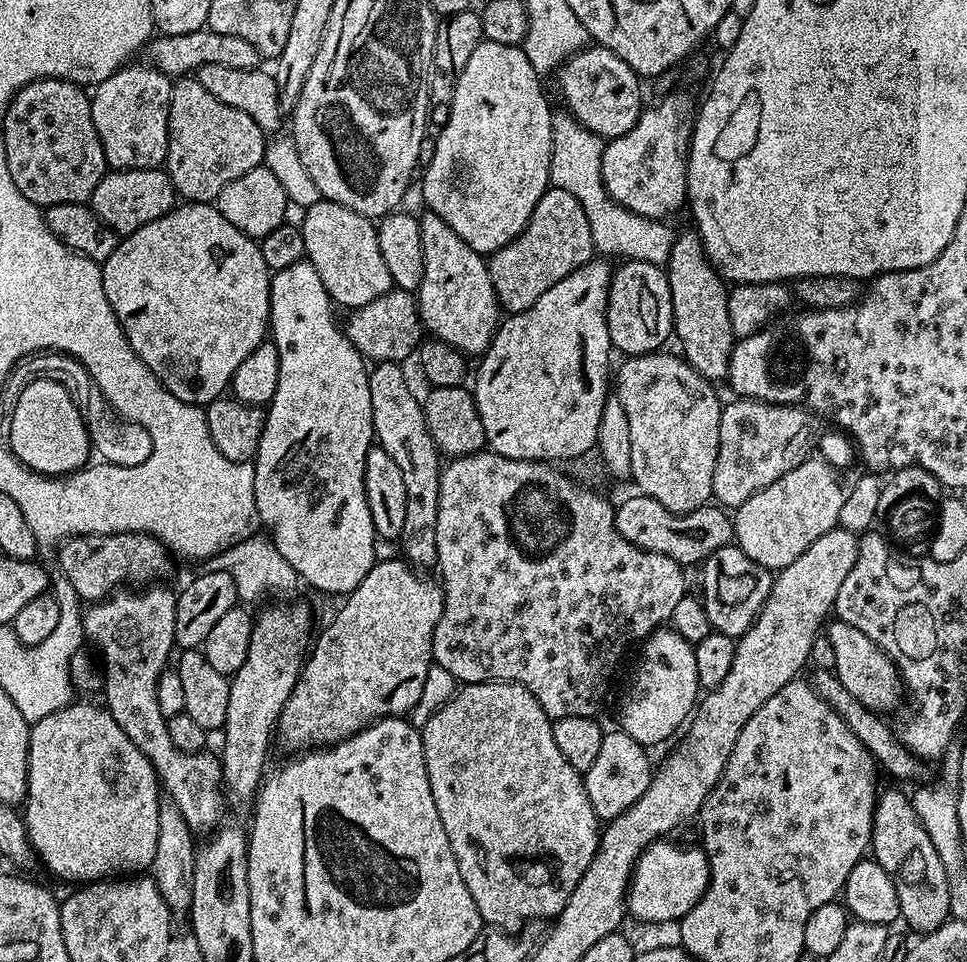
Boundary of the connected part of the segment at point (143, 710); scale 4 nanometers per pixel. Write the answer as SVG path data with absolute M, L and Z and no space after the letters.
M156 584L135 592L132 594L130 590L116 590L111 594L104 597L102 600L98 600L89 603L87 607L83 609L84 614L84 635L87 643L91 645L93 649L98 653L98 659L104 669L104 690L102 693L103 703L106 705L108 712L114 718L114 722L118 722L118 726L122 726L122 730L126 730L126 738L130 738L130 742L134 742L134 746L138 746L138 750L142 750L142 754L146 754L146 758L154 766L159 783L162 785L163 791L166 793L167 799L172 800L178 806L178 810L182 814L184 822L189 825L193 830L199 830L199 828L208 828L212 830L221 823L222 817L220 817L220 804L222 808L222 764L219 759L216 760L211 756L211 751L205 750L202 752L184 752L180 748L176 748L170 742L170 734L168 733L168 721L165 716L158 710L158 702L156 701L156 683L160 675L164 673L165 668L169 667L170 660L168 655L171 654L172 648L177 647L176 635L174 634L174 614L176 613L176 597L175 591L171 592L168 588L160 587L162 585Z

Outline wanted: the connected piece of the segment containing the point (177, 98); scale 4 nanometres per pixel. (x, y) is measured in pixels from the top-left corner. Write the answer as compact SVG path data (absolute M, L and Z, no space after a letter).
M180 78L172 85L168 115L168 159L166 171L176 187L177 197L194 204L210 204L226 182L242 178L264 163L266 134L242 110L218 102L194 78Z

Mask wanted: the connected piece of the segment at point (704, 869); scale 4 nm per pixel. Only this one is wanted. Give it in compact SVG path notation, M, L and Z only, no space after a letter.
M661 838L645 848L632 872L632 882L626 897L626 908L631 919L633 916L648 924L668 924L671 920L672 923L679 922L700 901L706 890L709 866L703 847L679 848L668 842Z

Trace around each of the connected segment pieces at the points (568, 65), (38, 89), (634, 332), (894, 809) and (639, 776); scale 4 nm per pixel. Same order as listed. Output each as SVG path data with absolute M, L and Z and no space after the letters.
M585 46L560 65L559 76L563 107L586 130L608 140L626 134L626 130L634 130L634 122L638 122L642 111L642 80L618 54L599 46Z
M49 78L27 84L10 102L2 128L10 178L41 209L62 202L88 204L94 186L109 171L98 130L94 130L89 93L70 80Z
M629 260L621 263L621 268L617 267L612 273L612 285L608 287L608 329L610 330L610 338L612 339L612 347L617 353L624 352L625 357L644 356L647 352L655 352L665 347L664 343L670 340L674 329L672 326L672 295L670 294L670 286L668 285L668 273L659 264L651 264L650 262L642 262L641 260Z
M888 788L876 798L876 809L872 819L871 855L892 876L894 890L898 890L900 920L908 923L916 934L932 932L949 919L951 910L950 877L923 829L918 814L906 791Z
M619 730L605 731L594 766L590 766L590 770L583 773L590 806L594 806L594 814L601 822L618 818L618 814L630 810L630 806L634 806L634 802L638 802L638 798L646 794L654 771L654 764L648 761L648 752L649 749L634 742L630 734Z

